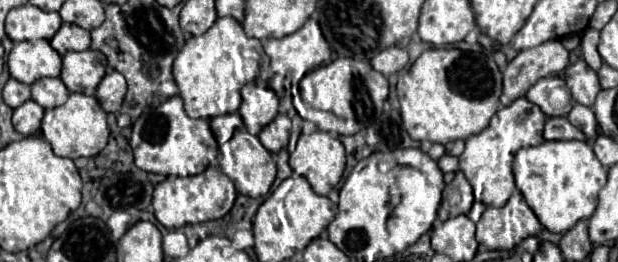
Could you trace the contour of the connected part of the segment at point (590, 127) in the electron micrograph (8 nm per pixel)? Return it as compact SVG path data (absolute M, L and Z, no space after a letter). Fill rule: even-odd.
M575 104L567 118L569 118L569 122L571 122L573 126L581 128L581 130L587 134L587 138L593 140L593 138L597 136L597 120L595 120L595 114L593 114L591 108L581 106L581 104Z

